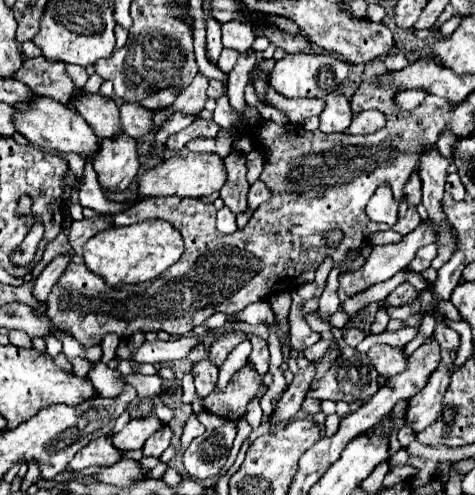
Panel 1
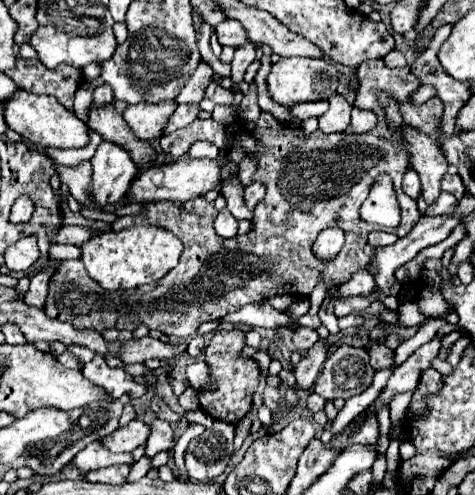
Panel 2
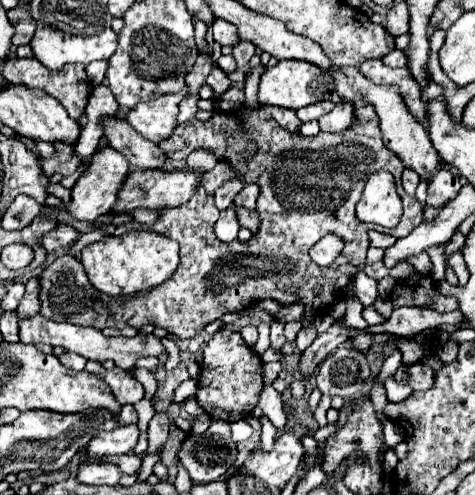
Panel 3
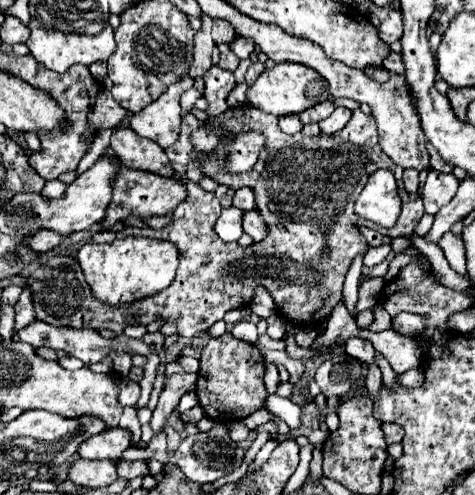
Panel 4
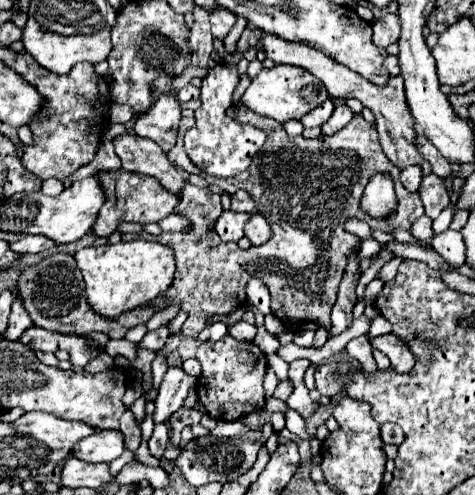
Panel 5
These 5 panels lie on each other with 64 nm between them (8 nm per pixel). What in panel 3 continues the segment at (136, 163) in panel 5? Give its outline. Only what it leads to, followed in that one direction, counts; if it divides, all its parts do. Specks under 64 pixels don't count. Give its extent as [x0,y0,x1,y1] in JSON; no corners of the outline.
[104,118,166,170]

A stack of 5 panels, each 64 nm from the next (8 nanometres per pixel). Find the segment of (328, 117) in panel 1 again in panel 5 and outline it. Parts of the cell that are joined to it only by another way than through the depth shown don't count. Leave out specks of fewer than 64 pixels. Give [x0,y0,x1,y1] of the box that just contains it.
[322,106,354,134]

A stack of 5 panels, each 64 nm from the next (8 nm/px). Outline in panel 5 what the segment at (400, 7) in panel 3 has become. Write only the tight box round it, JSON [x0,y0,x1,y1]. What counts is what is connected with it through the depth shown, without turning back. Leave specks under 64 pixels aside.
[372,14,400,48]

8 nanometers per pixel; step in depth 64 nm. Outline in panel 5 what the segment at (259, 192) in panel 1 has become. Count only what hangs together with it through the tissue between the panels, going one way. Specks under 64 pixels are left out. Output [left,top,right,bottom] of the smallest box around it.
[230,190,256,212]

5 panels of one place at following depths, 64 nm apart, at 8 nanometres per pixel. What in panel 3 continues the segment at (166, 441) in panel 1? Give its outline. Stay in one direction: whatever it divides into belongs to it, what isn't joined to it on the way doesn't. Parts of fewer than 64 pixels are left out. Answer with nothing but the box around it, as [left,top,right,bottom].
[148,410,170,452]

